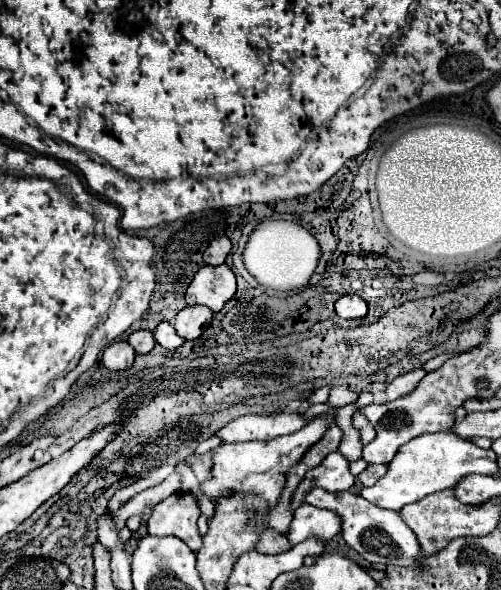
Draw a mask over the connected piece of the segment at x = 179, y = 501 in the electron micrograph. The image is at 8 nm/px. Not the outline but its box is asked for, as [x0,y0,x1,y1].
[148,493,202,551]

